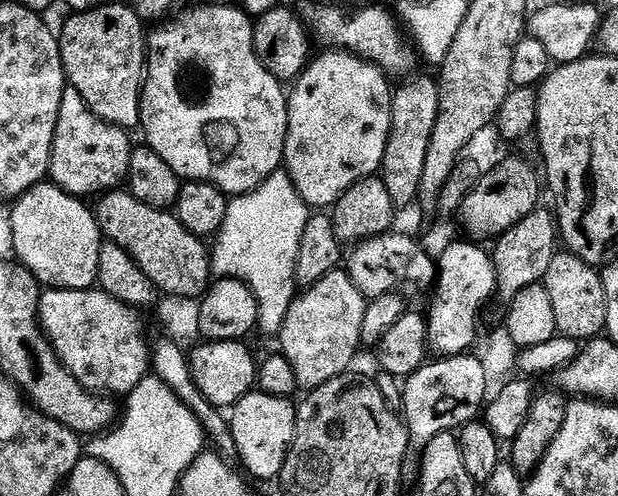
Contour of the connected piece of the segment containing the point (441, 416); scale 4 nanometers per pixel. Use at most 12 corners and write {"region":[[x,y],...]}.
{"region":[[474,354],[424,363],[406,376],[416,440],[480,418],[487,371]]}

